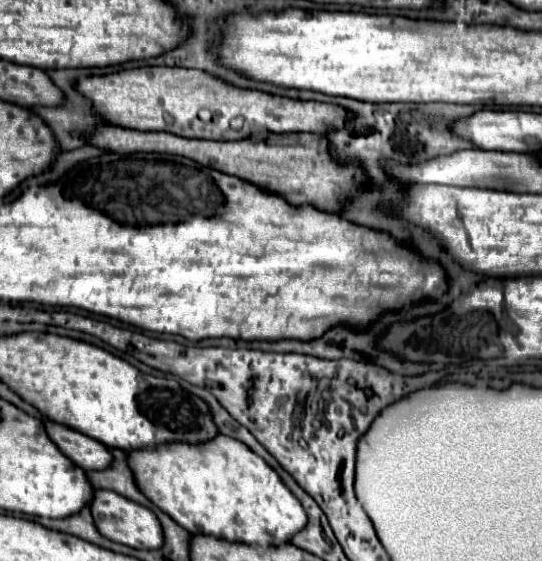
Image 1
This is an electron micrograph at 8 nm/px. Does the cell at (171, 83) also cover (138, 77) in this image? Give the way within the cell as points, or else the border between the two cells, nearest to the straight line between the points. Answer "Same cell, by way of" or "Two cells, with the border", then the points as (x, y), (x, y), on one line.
Same cell, by way of (155, 86)

